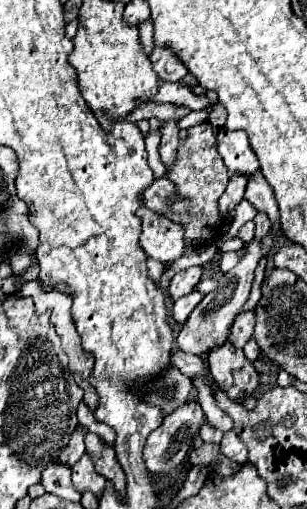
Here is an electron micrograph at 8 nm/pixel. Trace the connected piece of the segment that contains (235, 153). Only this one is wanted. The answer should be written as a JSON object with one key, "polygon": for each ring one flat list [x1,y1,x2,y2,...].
{"polygon":[[217,104,211,112,209,122,217,136,219,154,227,166,227,172,229,176,243,174,245,178,251,178,251,174,259,170,259,160,255,158,255,152,251,150,247,134,227,130,225,120,227,120,227,110,221,104]]}

